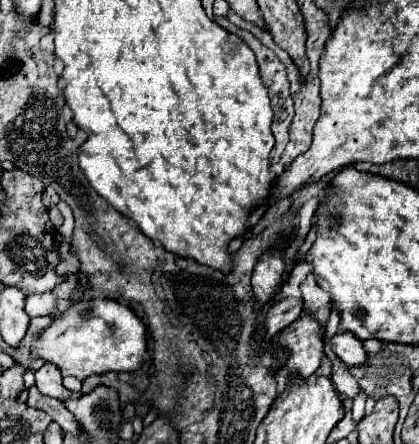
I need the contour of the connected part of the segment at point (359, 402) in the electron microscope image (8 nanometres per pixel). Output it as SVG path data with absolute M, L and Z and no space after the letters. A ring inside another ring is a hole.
M363 391L353 399L353 425L357 425L361 417L365 417L365 393Z

